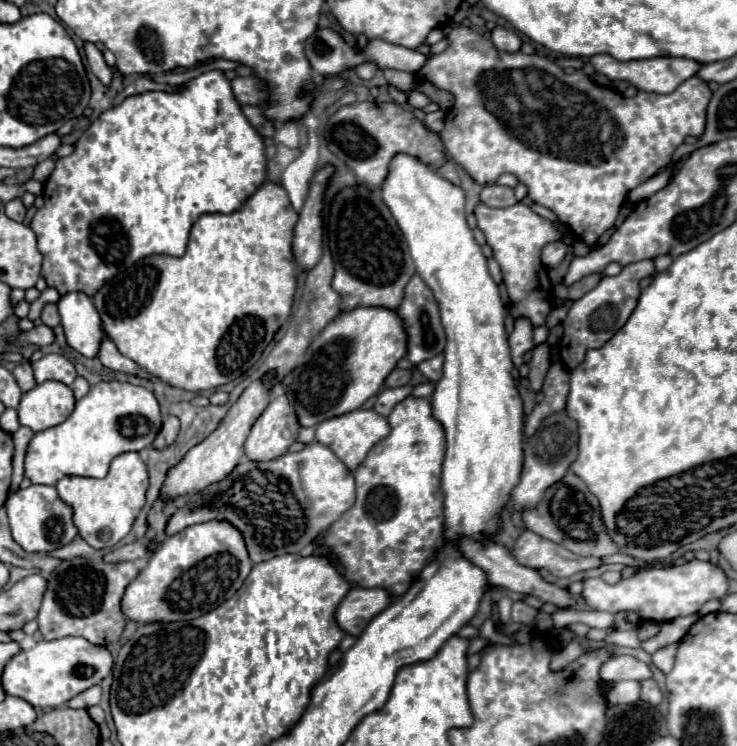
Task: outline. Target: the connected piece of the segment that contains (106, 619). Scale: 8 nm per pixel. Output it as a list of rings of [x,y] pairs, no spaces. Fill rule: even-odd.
[[[83,556],[63,560],[53,572],[43,574],[47,580],[47,590],[43,594],[43,604],[37,616],[39,632],[45,640],[81,636],[95,646],[117,642],[127,624],[119,612],[119,602],[127,584],[137,576],[137,572],[139,570],[133,562],[111,564]]]

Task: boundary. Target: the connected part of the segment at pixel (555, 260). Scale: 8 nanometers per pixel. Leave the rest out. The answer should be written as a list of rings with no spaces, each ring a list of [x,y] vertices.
[[[549,242],[543,252],[541,252],[541,262],[547,266],[547,268],[555,268],[561,264],[561,260],[565,258],[565,254],[569,252],[569,248],[563,244],[563,242]]]

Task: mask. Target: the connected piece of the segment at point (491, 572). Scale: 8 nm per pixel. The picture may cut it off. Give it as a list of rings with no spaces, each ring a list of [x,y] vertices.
[[[462,540],[460,542],[460,549],[463,555],[469,558],[473,564],[477,564],[479,568],[483,568],[483,570],[487,572],[491,584],[503,586],[503,588],[513,590],[513,592],[519,592],[519,594],[531,594],[531,596],[539,598],[541,602],[549,602],[549,604],[555,604],[555,606],[559,606],[559,608],[571,608],[571,610],[573,610],[573,608],[577,606],[577,602],[575,602],[575,598],[571,596],[569,588],[561,588],[561,586],[557,586],[557,584],[547,582],[535,568],[521,566],[521,564],[511,556],[511,552],[509,552],[507,548],[499,546],[499,544],[493,542],[493,540],[485,542],[485,544],[472,540],[465,542]]]

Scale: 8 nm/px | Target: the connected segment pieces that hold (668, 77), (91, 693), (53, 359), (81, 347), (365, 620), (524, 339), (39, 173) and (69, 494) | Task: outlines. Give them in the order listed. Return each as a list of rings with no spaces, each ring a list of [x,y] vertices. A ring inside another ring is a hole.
[[[597,54],[591,58],[591,64],[597,72],[605,74],[609,80],[625,80],[629,84],[633,84],[637,90],[643,92],[655,92],[655,94],[669,94],[673,92],[681,82],[685,82],[687,78],[695,76],[697,70],[701,68],[699,62],[695,60],[687,60],[687,58],[651,58],[651,60],[629,60],[629,62],[619,62],[609,54]]]
[[[97,684],[97,686],[91,686],[85,692],[77,694],[75,698],[71,698],[69,706],[71,708],[91,708],[91,706],[99,704],[99,700],[101,700],[101,686]]]
[[[61,354],[43,356],[39,362],[33,362],[33,370],[35,370],[35,380],[39,384],[47,380],[57,380],[71,386],[73,380],[77,378],[75,366]]]
[[[71,292],[57,306],[67,344],[85,358],[97,358],[105,332],[93,300],[83,292]]]
[[[353,586],[337,606],[335,620],[343,632],[359,636],[363,628],[371,622],[371,618],[385,610],[389,602],[391,598],[381,588]]]
[[[515,318],[515,328],[509,334],[509,348],[513,356],[513,364],[521,366],[525,352],[529,352],[535,346],[533,342],[533,324],[529,318]]]
[[[47,158],[47,160],[43,160],[41,164],[37,164],[37,166],[35,166],[33,180],[45,182],[45,180],[51,176],[51,172],[53,172],[53,170],[55,170],[55,160],[53,160],[53,158]]]
[[[137,452],[117,456],[111,462],[109,474],[101,480],[65,476],[55,484],[59,498],[73,510],[73,524],[79,530],[79,536],[93,548],[111,548],[129,534],[133,520],[145,506],[147,486],[147,470]]]

